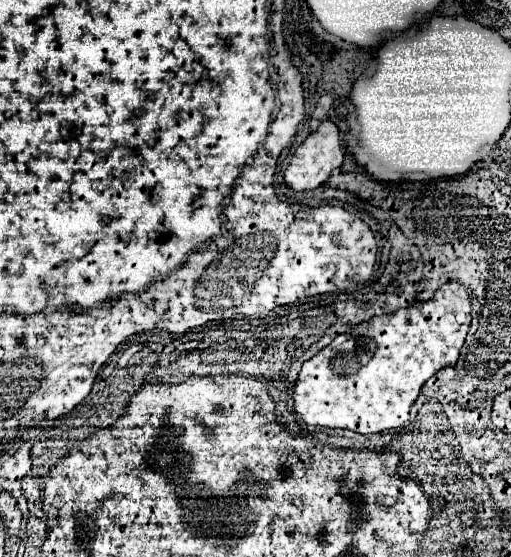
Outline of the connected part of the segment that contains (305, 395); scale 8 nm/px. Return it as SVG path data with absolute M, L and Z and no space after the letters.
M458 282L440 286L432 300L414 302L392 314L374 316L360 322L352 330L336 336L324 350L302 364L300 376L294 384L294 410L306 424L324 428L344 428L360 434L396 430L408 420L408 412L416 402L422 384L440 368L454 366L470 326L470 294Z

